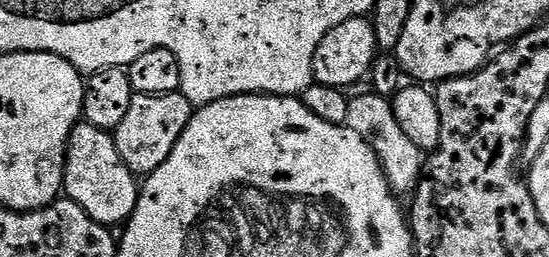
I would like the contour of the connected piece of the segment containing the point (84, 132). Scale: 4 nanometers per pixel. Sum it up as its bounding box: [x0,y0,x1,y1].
[64,122,139,226]

